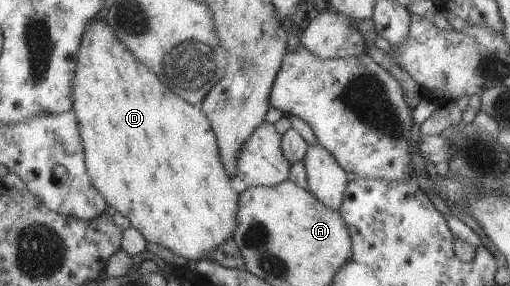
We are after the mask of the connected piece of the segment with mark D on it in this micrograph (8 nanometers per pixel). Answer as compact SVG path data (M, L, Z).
M97 18L89 23L86 33L83 35L81 48L77 57L78 65L75 78L72 82L73 111L77 122L80 124L80 135L84 146L84 157L88 175L92 186L103 195L109 206L112 206L121 215L131 222L131 227L135 228L145 238L147 243L155 243L168 249L171 253L183 257L187 262L197 262L204 257L210 257L218 247L233 236L237 228L237 213L239 210L240 194L233 189L233 177L227 174L220 159L218 142L215 133L212 131L207 115L203 114L200 105L195 106L187 103L185 99L179 99L173 91L169 91L163 83L159 82L157 75L152 73L147 67L143 67L139 61L123 46L123 43L115 36L111 27Z

